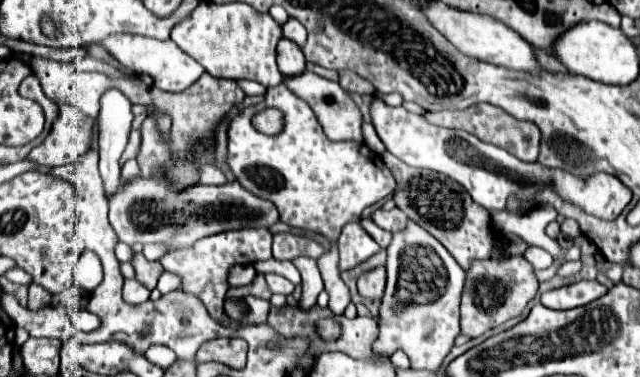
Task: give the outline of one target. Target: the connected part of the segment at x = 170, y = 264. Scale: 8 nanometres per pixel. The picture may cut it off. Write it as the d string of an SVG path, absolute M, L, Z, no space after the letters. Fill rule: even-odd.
M238 229L238 231L224 231L220 235L210 235L210 237L204 237L200 239L198 243L194 243L192 247L188 249L180 249L180 251L170 251L166 253L160 263L166 271L170 273L176 273L182 277L182 291L186 293L194 293L198 295L210 317L216 319L218 323L228 326L232 329L238 329L244 325L261 324L266 322L269 311L270 302L251 297L250 311L242 323L232 321L224 312L224 297L226 297L226 291L228 291L228 285L226 285L226 277L228 277L228 269L234 265L234 263L242 263L242 265L252 265L260 259L270 259L272 257L272 233L268 229Z

